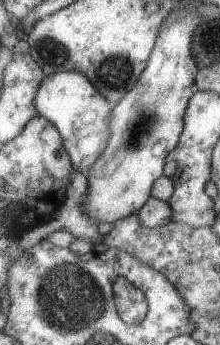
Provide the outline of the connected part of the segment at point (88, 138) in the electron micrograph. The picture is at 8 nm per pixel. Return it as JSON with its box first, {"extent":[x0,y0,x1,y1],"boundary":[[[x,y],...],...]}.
{"extent":[35,69,114,175],"boundary":[[[75,69],[46,76],[42,85],[39,86],[35,105],[38,115],[50,120],[62,133],[74,169],[85,175],[89,174],[95,162],[102,157],[112,136],[114,105],[83,72]]]}

